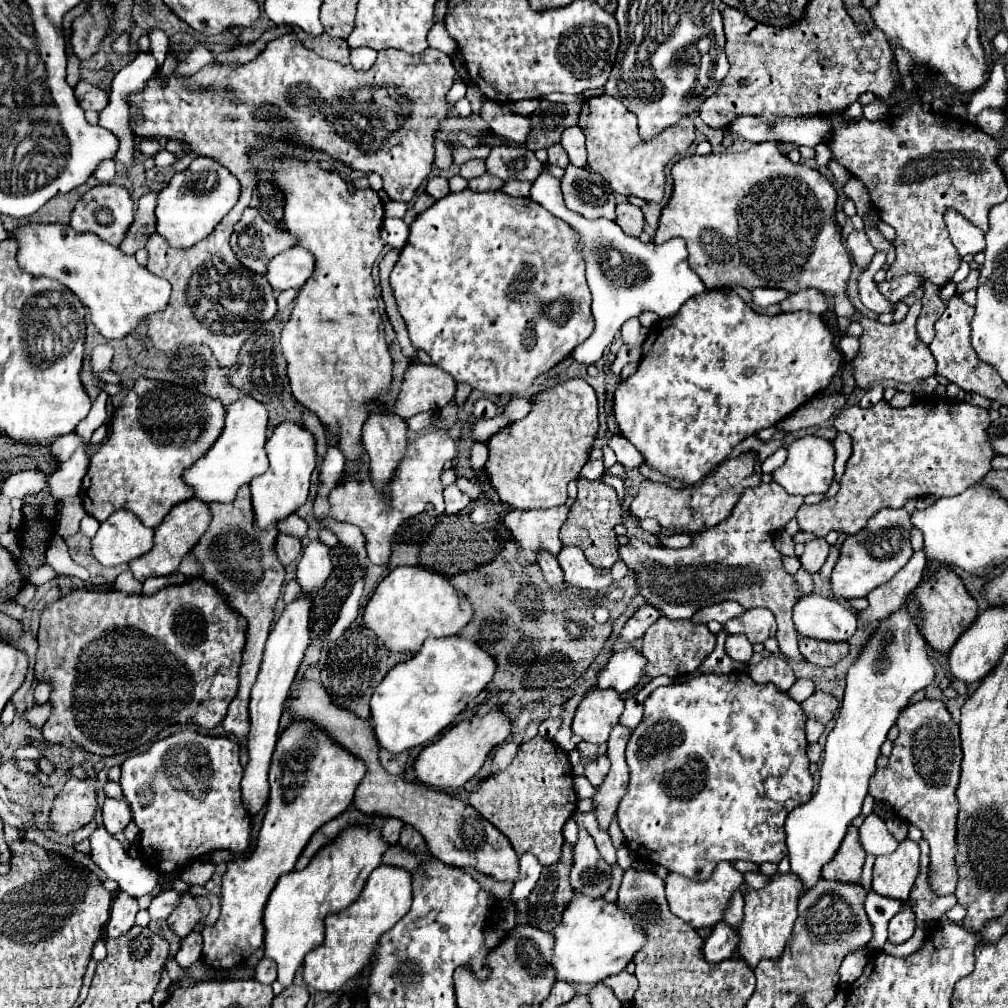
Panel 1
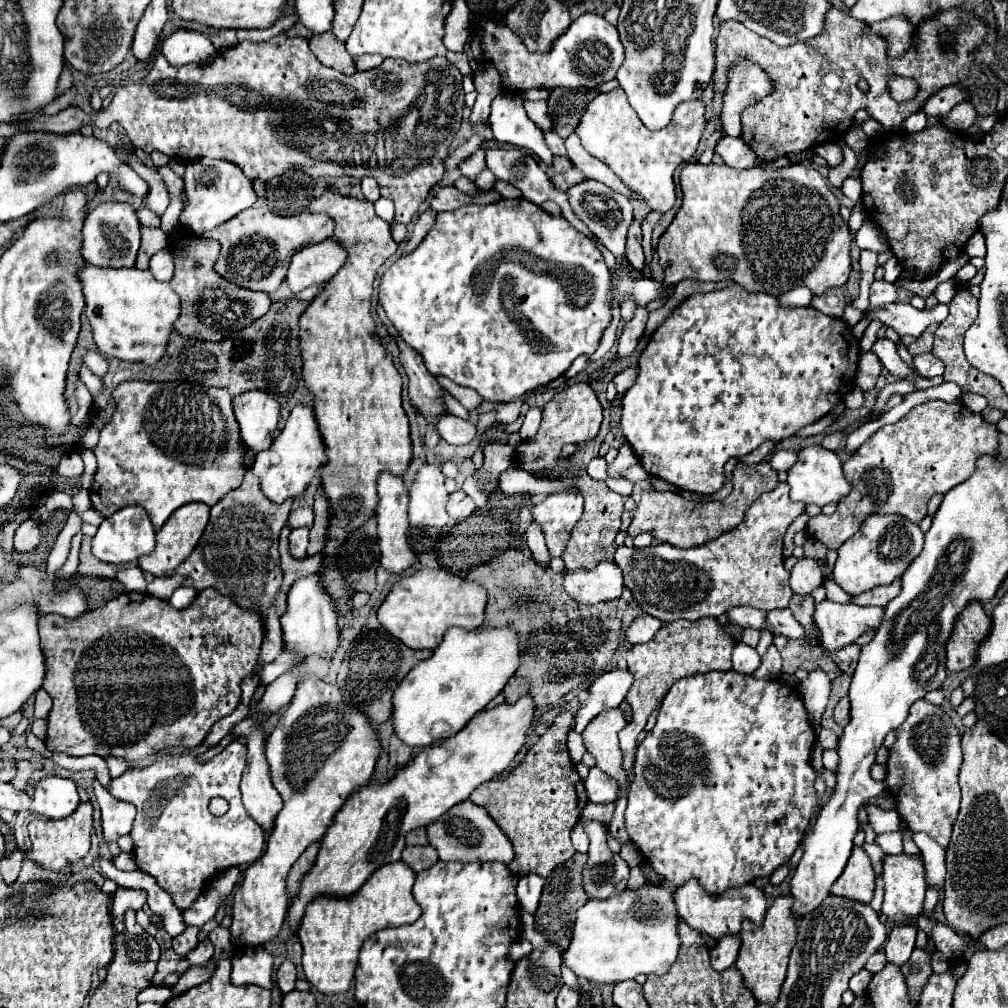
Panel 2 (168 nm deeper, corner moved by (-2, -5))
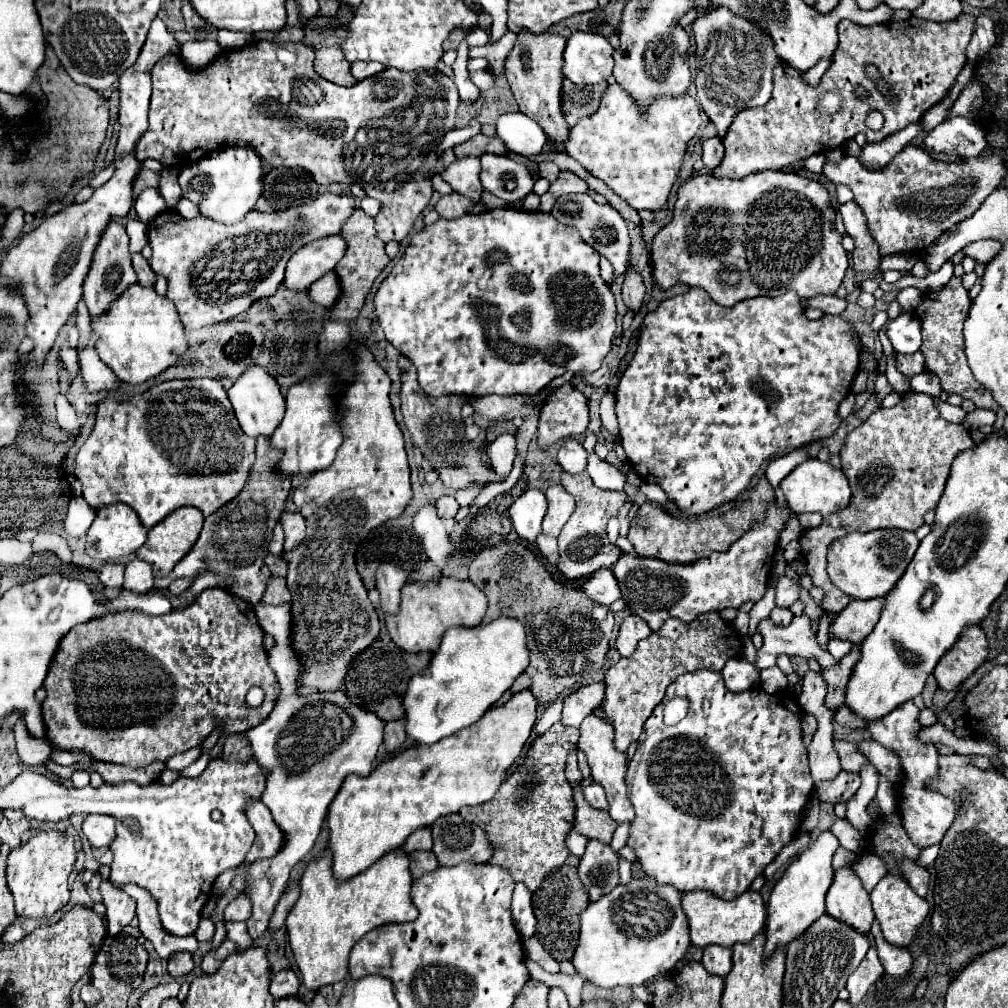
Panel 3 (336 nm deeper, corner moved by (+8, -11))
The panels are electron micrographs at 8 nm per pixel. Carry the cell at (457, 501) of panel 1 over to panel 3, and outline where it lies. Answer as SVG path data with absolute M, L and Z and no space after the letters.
M442 496L436 500L436 508L438 508L438 516L444 520L452 520L460 508L460 504L456 502L454 496Z

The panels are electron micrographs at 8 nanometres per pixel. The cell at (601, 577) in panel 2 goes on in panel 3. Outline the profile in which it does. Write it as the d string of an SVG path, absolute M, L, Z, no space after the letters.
M608 568L596 570L580 588L584 594L588 594L596 604L610 606L614 600L620 598L620 588L614 578L614 574Z

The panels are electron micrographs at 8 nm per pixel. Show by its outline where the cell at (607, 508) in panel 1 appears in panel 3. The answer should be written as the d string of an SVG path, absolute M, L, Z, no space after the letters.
M562 472L562 486L568 494L572 494L576 498L576 510L570 516L570 520L566 522L566 526L562 528L562 534L558 536L558 546L560 546L558 570L566 578L574 580L574 578L590 576L592 572L596 572L600 568L610 568L618 560L622 550L608 542L606 524L612 516L618 514L618 510L626 502L626 496L620 492L608 492L608 490L596 488L592 478L588 476L588 472L580 472L580 474Z

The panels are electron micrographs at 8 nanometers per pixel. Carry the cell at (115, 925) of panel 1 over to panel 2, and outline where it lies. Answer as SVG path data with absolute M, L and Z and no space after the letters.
M118 888L112 896L112 924L116 932L124 930L126 910L140 910L146 904L146 892L134 888Z

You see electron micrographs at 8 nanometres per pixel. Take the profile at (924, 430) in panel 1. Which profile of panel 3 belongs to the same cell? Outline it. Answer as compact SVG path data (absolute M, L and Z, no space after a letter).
M916 392L902 394L900 402L892 408L876 410L862 426L858 426L854 432L848 434L844 448L840 452L840 458L842 458L842 472L846 474L850 488L852 488L850 504L836 514L824 516L824 520L818 528L804 530L800 536L800 546L802 546L802 552L806 556L808 576L812 578L814 586L824 588L824 592L826 592L824 602L822 602L824 610L840 612L852 600L850 596L840 592L836 586L832 586L828 580L826 552L828 552L830 542L838 540L850 532L856 532L856 530L858 532L870 532L870 530L878 530L878 528L902 528L902 530L920 528L924 524L924 514L928 510L934 510L938 500L942 498L942 492L944 492L946 480L950 476L950 466L952 466L954 458L972 446L974 446L974 442L962 424L946 422L938 414L936 406L932 404L932 398L928 394L916 394Z

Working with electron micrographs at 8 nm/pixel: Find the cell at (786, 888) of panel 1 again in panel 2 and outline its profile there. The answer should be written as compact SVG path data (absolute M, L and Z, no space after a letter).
M780 896L768 908L762 926L756 926L748 919L742 922L740 932L742 946L740 946L740 954L736 960L736 968L742 972L744 986L746 986L746 990L752 992L756 1002L774 1004L780 996L780 986L786 978L788 958L796 944L796 918L792 916L790 906L792 906L792 896Z

